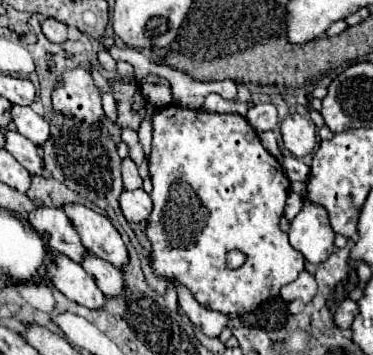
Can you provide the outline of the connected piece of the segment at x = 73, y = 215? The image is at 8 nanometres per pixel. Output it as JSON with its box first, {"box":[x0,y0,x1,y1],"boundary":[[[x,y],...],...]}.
{"box":[64,205,128,269],"boundary":[[[68,205],[64,209],[80,233],[84,247],[96,257],[112,263],[118,269],[128,265],[128,249],[120,233],[108,221],[108,217],[84,207],[84,205]]]}

